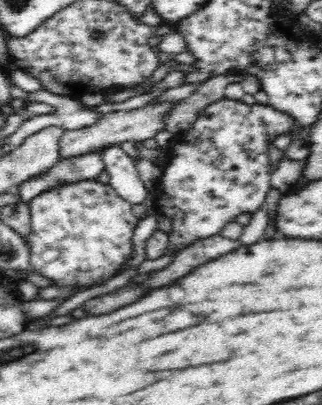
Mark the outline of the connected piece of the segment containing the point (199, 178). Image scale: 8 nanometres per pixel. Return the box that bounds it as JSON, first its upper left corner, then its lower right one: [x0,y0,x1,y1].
[154,99,304,253]

